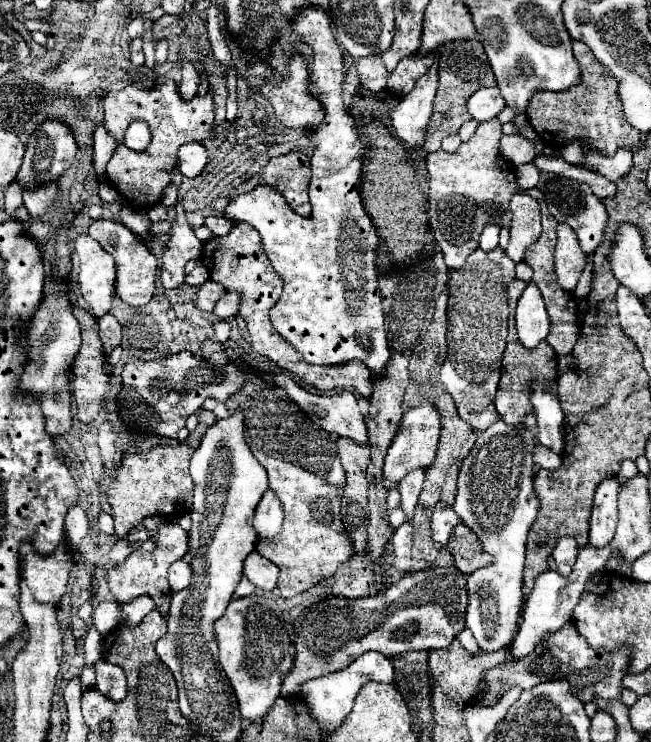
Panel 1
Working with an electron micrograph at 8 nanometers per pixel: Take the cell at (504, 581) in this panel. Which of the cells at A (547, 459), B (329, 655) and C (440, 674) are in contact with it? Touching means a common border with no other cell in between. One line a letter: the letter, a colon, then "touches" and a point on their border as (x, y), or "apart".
A: touches (532, 454)
B: touches (468, 600)
C: touches (495, 650)

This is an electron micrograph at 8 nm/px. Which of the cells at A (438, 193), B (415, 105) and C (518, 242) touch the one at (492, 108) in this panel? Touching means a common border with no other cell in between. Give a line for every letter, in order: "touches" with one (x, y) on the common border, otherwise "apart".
A: touches (488, 119)
B: apart
C: apart

